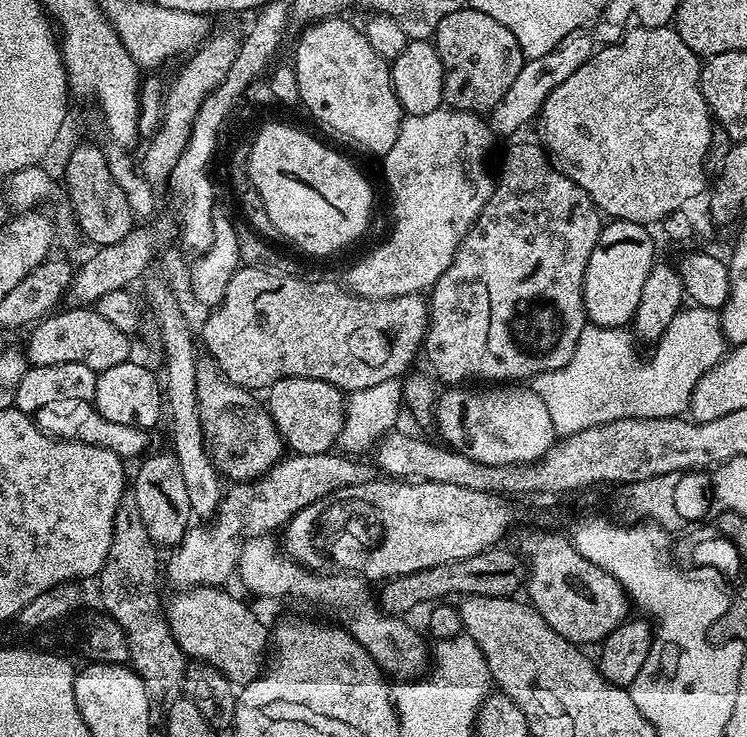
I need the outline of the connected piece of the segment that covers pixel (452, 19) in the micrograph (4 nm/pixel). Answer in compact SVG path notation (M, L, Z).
M469 6L446 14L438 22L434 43L438 58L442 58L444 104L459 112L491 113L502 94L514 86L514 78L518 78L518 70L525 62L514 34L497 19Z

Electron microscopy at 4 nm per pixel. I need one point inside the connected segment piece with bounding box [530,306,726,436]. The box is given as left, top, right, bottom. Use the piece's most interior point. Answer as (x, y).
(605, 380)

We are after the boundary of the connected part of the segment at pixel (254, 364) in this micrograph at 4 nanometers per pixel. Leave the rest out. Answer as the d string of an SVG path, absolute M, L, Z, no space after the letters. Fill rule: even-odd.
M241 266L236 269L236 273L230 278L230 282L226 286L226 294L224 295L224 300L221 304L215 305L211 309L212 312L208 317L204 320L204 344L202 340L202 348L209 352L211 363L215 364L217 368L220 369L220 372L224 377L226 377L230 382L234 382L239 388L247 388L249 390L257 390L256 388L260 388L260 390L267 390L274 382L278 382L282 378L290 378L291 376L297 376L298 378L314 378L315 380L321 380L322 382L330 382L334 385L335 388L339 388L341 392L345 394L351 394L353 392L357 392L358 390L366 390L366 386L378 386L378 382L386 382L387 380L395 380L397 378L403 377L405 373L409 371L412 367L412 359L415 358L416 355L421 355L422 349L426 344L426 337L428 334L428 321L430 319L430 304L427 299L423 295L417 294L415 296L395 296L393 300L374 300L366 296L357 296L353 294L351 291L345 290L343 292L342 289L339 288L336 284L331 284L328 280L295 280L292 276L287 276L284 273L284 270L273 270L271 268L250 268L247 266Z

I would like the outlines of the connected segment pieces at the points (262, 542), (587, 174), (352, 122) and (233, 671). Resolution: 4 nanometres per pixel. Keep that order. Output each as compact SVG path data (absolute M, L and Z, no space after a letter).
M271 535L249 536L241 543L238 580L240 576L246 591L265 596L268 600L305 600L308 604L321 604L341 620L337 621L368 651L370 658L374 658L385 673L397 672L400 678L425 675L430 664L430 648L424 645L425 637L420 637L407 624L407 619L385 612L374 592L368 589L371 588L369 581L350 572L332 570L329 576L323 576L323 571L303 568L281 551L277 541L275 544L272 539Z
M675 27L666 28L636 28L630 34L626 34L614 46L594 54L590 62L578 66L566 82L559 84L553 92L546 98L546 102L540 107L538 125L540 124L539 143L545 152L548 153L549 160L556 165L559 172L564 172L566 178L570 178L596 203L597 209L605 217L612 220L629 220L635 224L652 226L652 223L662 222L672 212L679 212L696 195L700 188L696 183L700 180L700 167L709 159L708 147L710 146L711 132L714 125L713 117L708 110L708 103L704 100L704 95L699 83L695 79L688 80L688 60L690 62L697 59L694 50L682 42L682 38L676 33Z
M348 18L320 20L299 33L294 67L298 74L300 104L308 107L309 114L334 135L373 152L376 158L383 158L390 146L394 146L394 138L398 138L402 119L402 109L392 85L392 70L389 61L374 54L374 46L370 46L363 31L344 19Z
M193 586L187 590L177 591L176 597L166 604L166 619L169 630L172 631L176 644L184 652L185 657L192 660L201 660L226 674L226 678L232 681L233 685L243 686L255 680L262 671L262 660L260 655L264 648L269 647L270 632L264 629L264 624L239 600L231 596L220 586Z

